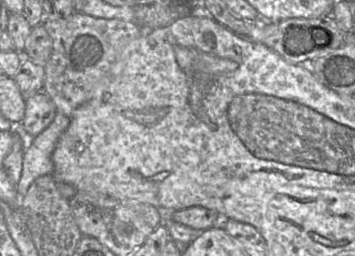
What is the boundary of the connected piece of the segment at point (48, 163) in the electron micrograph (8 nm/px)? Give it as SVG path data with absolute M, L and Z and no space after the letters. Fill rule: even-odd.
M57 112L52 123L39 135L32 138L32 143L24 154L21 177L16 184L16 190L20 197L28 191L30 185L37 178L52 175L54 170L52 154L69 123L69 117Z

